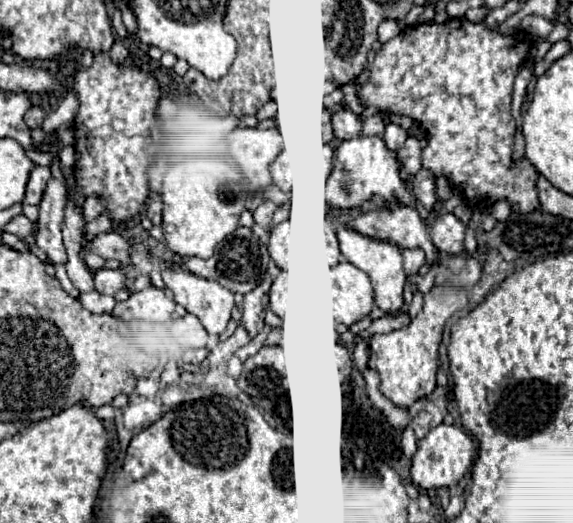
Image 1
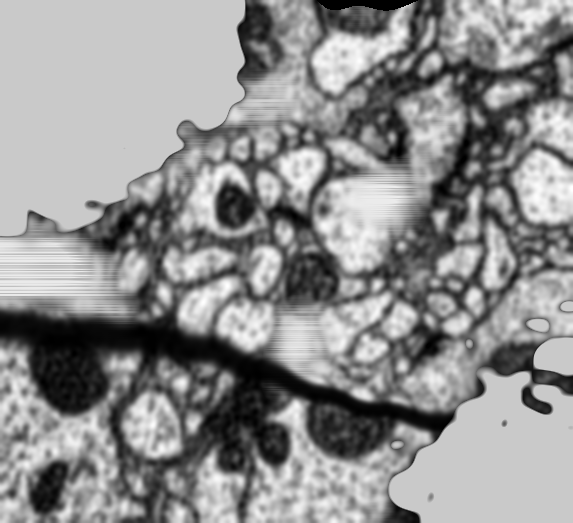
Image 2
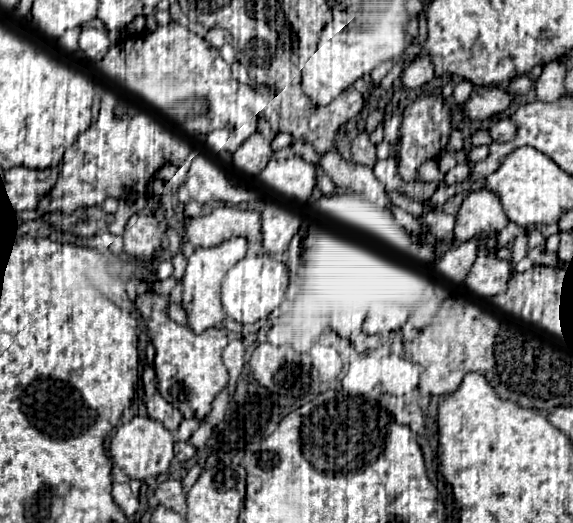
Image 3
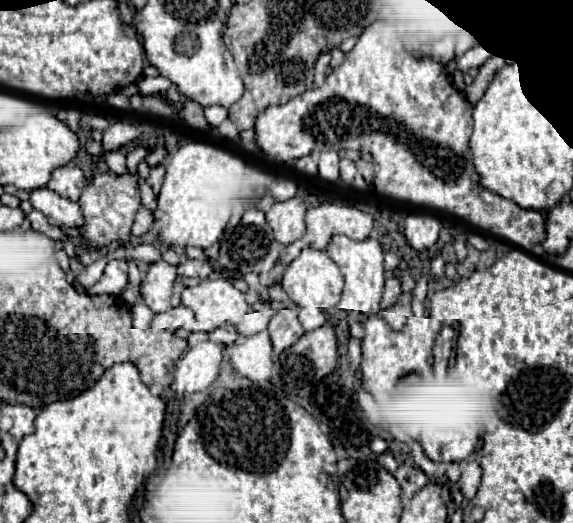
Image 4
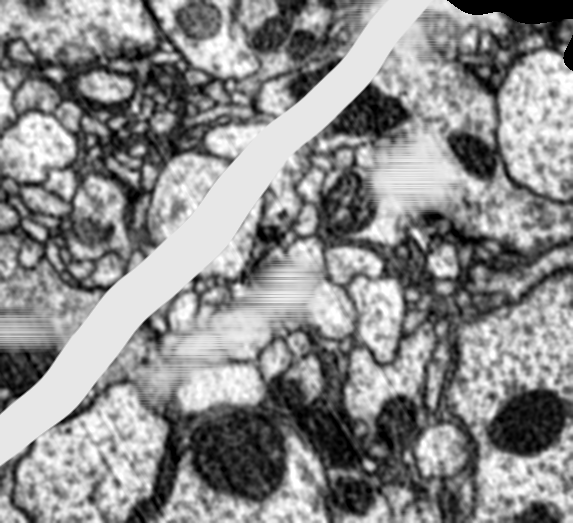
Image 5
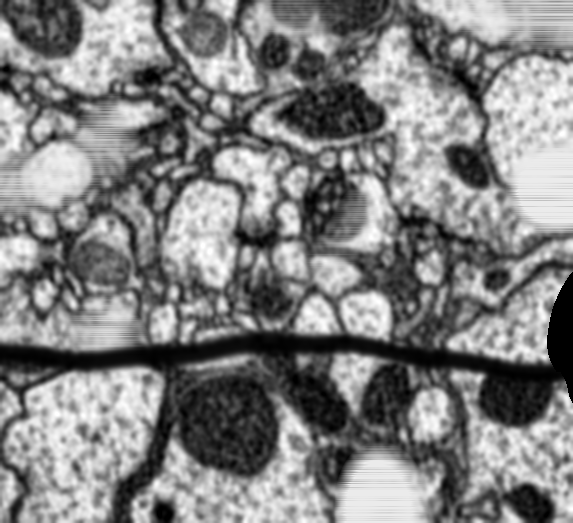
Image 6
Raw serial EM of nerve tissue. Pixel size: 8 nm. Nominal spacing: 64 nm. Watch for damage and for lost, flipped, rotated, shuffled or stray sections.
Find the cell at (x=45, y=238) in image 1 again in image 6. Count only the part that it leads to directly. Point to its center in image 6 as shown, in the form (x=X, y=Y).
(x=44, y=293)

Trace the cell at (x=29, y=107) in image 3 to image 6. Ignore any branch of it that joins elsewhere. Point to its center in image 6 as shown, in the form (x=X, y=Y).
(x=542, y=120)

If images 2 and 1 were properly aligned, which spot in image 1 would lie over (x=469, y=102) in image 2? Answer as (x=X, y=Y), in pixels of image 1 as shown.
(x=80, y=93)

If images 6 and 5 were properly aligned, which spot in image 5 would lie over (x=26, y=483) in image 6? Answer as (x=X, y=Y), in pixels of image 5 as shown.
(x=37, y=519)

